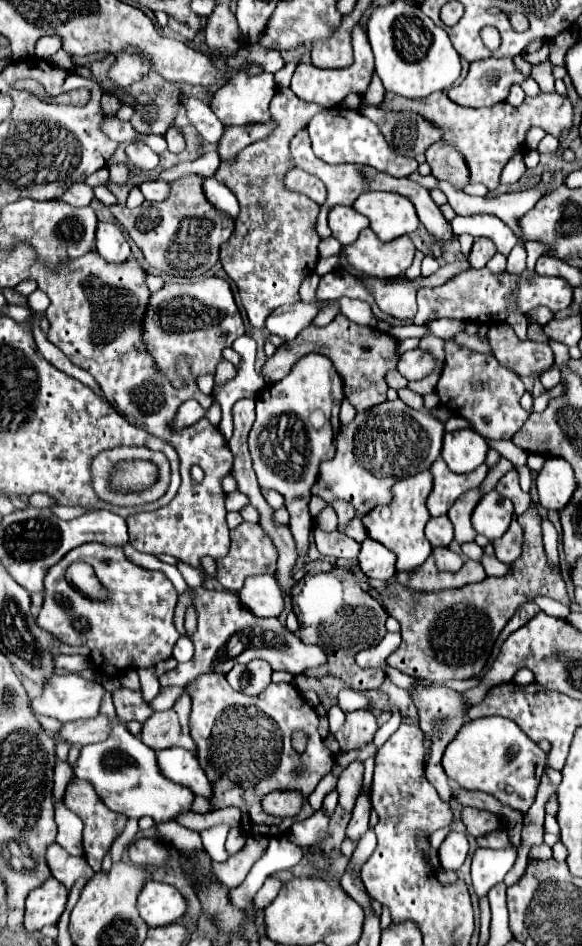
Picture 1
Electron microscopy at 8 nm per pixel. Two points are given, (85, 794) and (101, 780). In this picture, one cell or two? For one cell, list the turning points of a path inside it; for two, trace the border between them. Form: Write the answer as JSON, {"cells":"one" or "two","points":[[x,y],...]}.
{"cells":"two","points":[[76,778],[88,781],[101,798],[101,801],[110,810],[122,813],[128,818]]}

